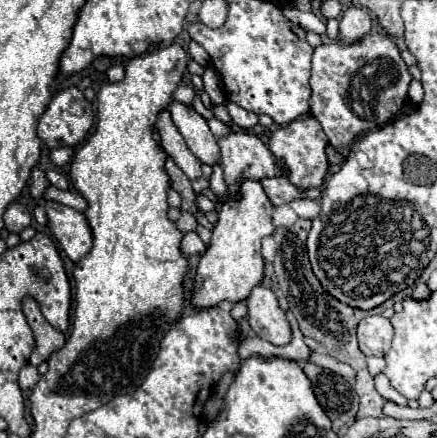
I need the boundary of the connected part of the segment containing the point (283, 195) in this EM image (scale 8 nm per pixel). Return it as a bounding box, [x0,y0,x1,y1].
[261,176,321,206]

